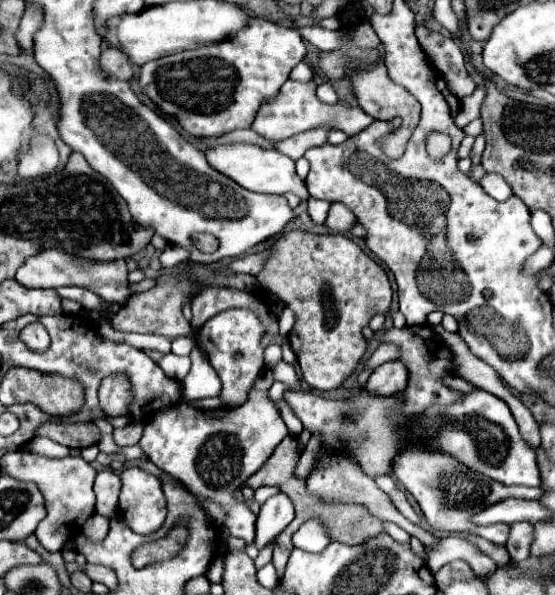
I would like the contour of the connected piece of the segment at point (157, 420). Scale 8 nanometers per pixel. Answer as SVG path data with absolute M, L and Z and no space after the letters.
M265 369L257 377L247 403L241 407L201 411L187 405L177 405L167 411L159 411L149 419L139 441L149 461L153 461L161 471L177 477L191 489L191 493L221 505L225 511L223 525L227 527L229 535L241 537L245 543L253 543L255 539L257 517L243 501L237 501L235 493L253 473L261 469L267 457L271 457L275 445L289 435L275 403L269 399L271 385L273 373L271 369Z

